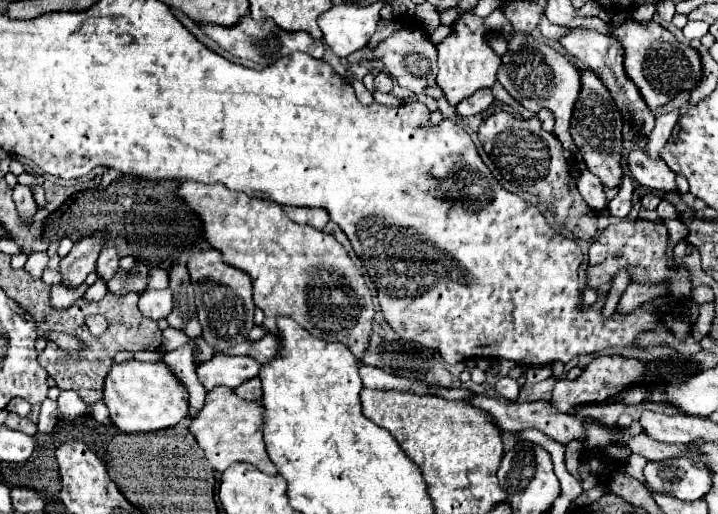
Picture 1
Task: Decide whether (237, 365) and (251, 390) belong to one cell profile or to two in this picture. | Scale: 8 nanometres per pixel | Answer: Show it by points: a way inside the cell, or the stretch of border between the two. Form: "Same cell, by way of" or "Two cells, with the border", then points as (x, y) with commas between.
Two cells, with the border (234, 389), (240, 386), (240, 384), (243, 384), (244, 382), (251, 380), (252, 378), (259, 377)

